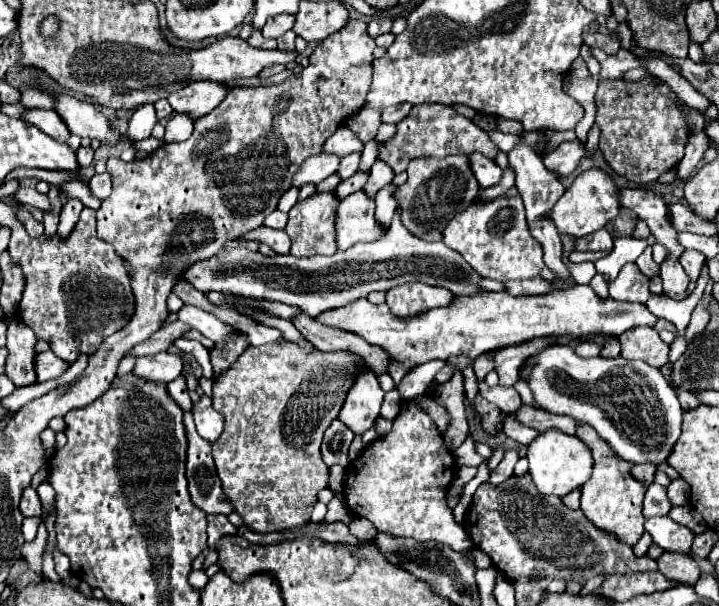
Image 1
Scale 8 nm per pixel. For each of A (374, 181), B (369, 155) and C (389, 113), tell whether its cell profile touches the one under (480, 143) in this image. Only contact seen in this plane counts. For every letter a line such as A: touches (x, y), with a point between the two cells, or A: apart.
A: touches (388, 165)
B: touches (377, 151)
C: touches (406, 116)

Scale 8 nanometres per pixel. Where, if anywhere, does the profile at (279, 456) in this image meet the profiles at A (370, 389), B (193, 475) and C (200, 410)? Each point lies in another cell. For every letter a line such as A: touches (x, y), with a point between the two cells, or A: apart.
A: touches (347, 392)
B: touches (220, 479)
C: touches (220, 415)

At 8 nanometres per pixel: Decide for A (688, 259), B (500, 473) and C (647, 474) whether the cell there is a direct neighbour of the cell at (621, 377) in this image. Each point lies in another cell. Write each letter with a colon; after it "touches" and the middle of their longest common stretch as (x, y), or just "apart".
A: apart
B: apart
C: touches (645, 463)

